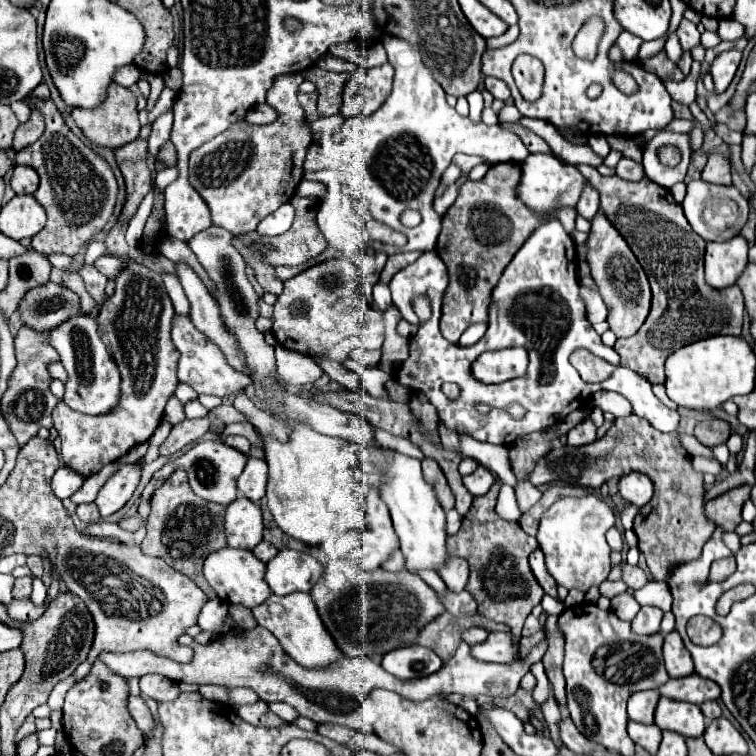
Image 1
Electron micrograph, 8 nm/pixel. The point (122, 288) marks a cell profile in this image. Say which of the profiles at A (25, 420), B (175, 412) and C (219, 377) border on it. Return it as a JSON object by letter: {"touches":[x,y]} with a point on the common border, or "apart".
{"A":{"touches":[51,414]},"B":{"touches":[166,405]},"C":{"touches":[176,348]}}

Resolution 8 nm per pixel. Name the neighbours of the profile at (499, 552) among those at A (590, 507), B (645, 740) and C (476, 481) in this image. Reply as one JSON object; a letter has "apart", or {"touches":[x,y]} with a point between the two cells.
{"A":{"touches":[537,541]},"B":"apart","C":{"touches":[486,491]}}

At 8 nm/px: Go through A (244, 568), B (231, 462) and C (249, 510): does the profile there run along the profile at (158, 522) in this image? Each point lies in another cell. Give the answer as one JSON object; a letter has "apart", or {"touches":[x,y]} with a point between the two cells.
{"A":{"touches":[203,572]},"B":{"touches":[193,490]},"C":{"touches":[223,527]}}

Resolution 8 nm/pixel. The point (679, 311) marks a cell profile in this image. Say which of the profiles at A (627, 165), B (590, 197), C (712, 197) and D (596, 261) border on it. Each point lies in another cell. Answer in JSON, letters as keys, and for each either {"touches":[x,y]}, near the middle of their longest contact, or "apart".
{"A":{"touches":[629,180]},"B":{"touches":[598,193]},"C":{"touches":[690,224]},"D":{"touches":[640,266]}}

